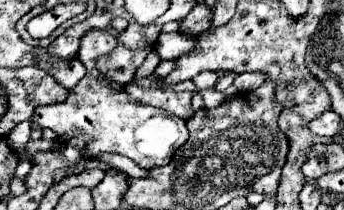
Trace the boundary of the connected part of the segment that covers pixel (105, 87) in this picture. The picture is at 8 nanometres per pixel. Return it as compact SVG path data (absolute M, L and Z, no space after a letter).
M94 28L80 38L78 60L88 68L86 76L68 92L64 102L36 106L32 122L42 128L52 128L64 144L80 150L84 158L98 158L104 152L116 152L132 158L142 168L164 166L172 154L188 140L188 128L182 118L166 114L160 108L132 102L118 82L106 80L96 70L98 56L112 52L118 38L108 30Z

